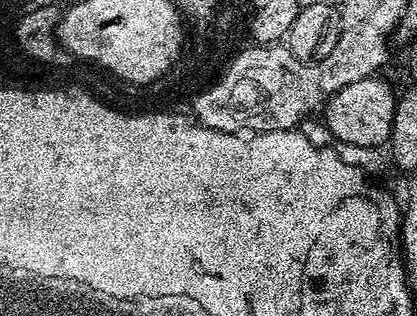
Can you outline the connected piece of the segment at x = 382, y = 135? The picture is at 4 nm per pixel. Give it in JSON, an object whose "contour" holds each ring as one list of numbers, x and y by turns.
{"contour":[[375,75,368,79,360,79,356,83,348,83,348,87,344,87,340,91,336,91,336,95,331,97,324,106,324,114,326,113,326,125,330,128,330,133,338,141,343,141,346,147,356,149,377,149,385,146,390,140,390,132,392,131,392,123,394,122,394,107,396,104,396,96,394,97,394,89,386,81,381,81,381,76]]}

